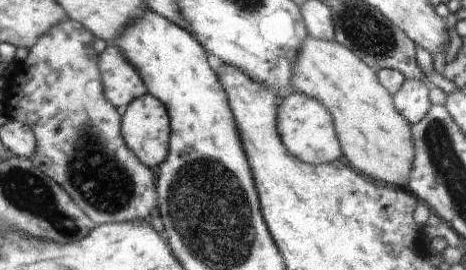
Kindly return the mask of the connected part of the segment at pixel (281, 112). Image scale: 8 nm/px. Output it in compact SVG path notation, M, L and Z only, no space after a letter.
M293 92L276 106L277 131L285 149L302 162L321 165L335 163L343 156L341 143L337 137L334 121L329 111L313 97L301 92Z

